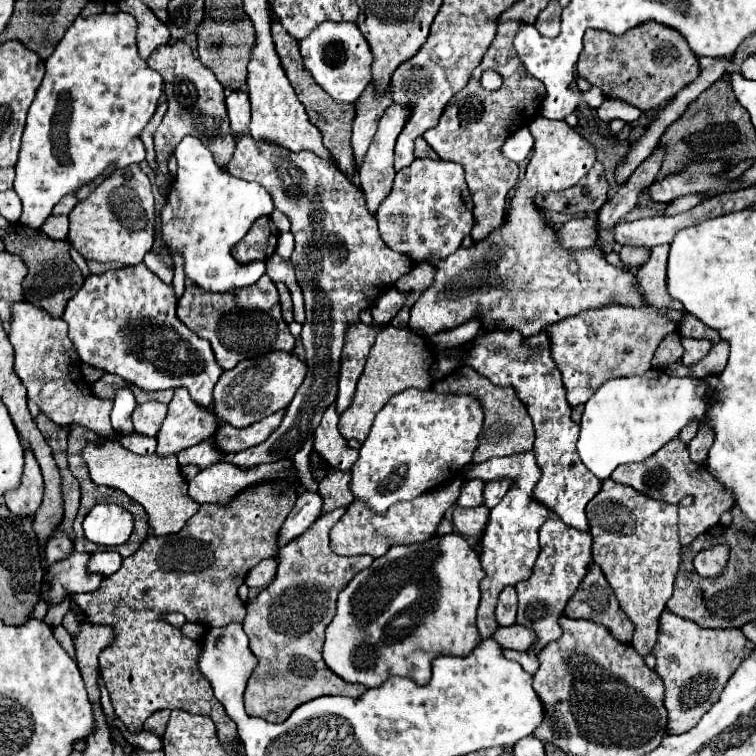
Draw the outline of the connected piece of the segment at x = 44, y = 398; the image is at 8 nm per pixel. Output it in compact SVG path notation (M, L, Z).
M16 303L12 309L12 317L10 320L11 330L8 333L8 339L14 345L14 353L16 353L16 373L22 379L24 387L28 389L28 399L34 401L42 413L48 415L48 419L52 419L58 425L72 425L72 423L80 423L86 429L98 433L98 435L110 435L116 437L117 434L110 425L110 409L112 409L112 401L106 399L98 399L92 397L92 391L88 387L88 383L82 377L82 391L80 391L80 359L76 357L76 349L68 337L68 329L64 325L62 319L54 319L52 315L48 315L44 309L34 307L30 303Z

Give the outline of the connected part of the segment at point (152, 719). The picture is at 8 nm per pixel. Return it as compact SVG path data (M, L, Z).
M156 711L154 715L150 715L150 717L146 719L144 729L146 729L146 731L156 733L158 737L162 737L162 735L164 735L164 729L166 729L166 723L168 723L168 719L170 719L170 711Z

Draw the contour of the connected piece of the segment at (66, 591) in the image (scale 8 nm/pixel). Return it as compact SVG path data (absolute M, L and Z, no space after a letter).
M74 551L68 561L52 563L46 569L44 575L44 589L46 589L46 601L50 605L62 603L68 595L74 593L90 593L92 589L98 589L102 575L88 575L86 553Z

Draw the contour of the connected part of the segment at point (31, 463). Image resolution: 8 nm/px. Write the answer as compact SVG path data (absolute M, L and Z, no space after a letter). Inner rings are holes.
M24 447L24 473L22 481L16 489L6 491L6 505L12 509L12 513L20 515L34 515L38 507L42 505L42 495L44 495L44 483L42 483L42 473L38 467L36 457L32 455L30 447Z

